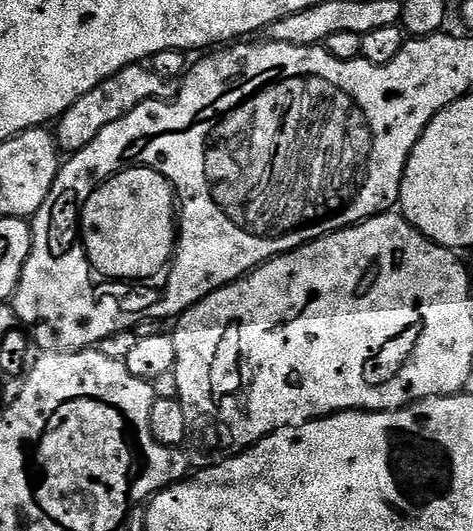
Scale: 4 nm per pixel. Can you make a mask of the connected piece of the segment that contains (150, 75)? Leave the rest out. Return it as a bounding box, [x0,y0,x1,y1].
[56,64,172,152]

